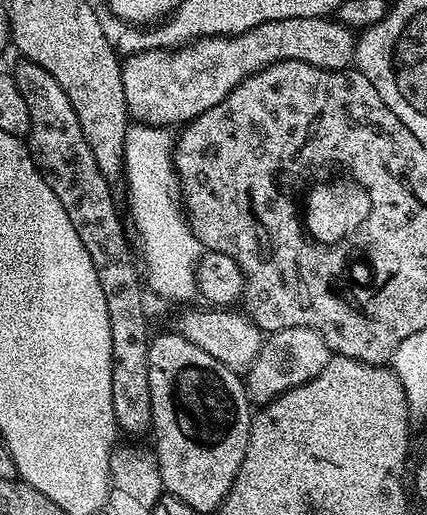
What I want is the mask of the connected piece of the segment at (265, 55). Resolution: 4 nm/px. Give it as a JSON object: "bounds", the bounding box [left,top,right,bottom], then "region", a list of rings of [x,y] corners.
{"bounds":[121,16,357,127],"region":[[[332,16],[328,17],[296,17],[295,19],[275,19],[274,21],[268,21],[267,23],[259,23],[259,27],[251,27],[247,31],[243,31],[242,33],[234,33],[231,37],[199,37],[196,41],[183,45],[180,47],[174,47],[171,49],[143,49],[140,51],[130,52],[130,57],[127,56],[122,60],[121,63],[121,78],[123,79],[123,95],[125,96],[125,102],[127,103],[127,107],[129,108],[129,116],[132,118],[134,122],[140,123],[142,125],[156,125],[158,127],[173,127],[173,124],[176,121],[181,121],[180,123],[188,123],[193,120],[193,118],[199,116],[203,111],[207,111],[211,107],[215,107],[219,103],[223,103],[223,99],[227,99],[227,95],[231,95],[231,91],[235,87],[239,87],[239,83],[243,83],[243,79],[247,79],[251,75],[255,75],[259,71],[263,71],[267,67],[271,67],[275,63],[283,63],[284,61],[302,61],[303,63],[311,63],[311,67],[323,67],[324,69],[347,69],[350,68],[354,64],[353,52],[355,51],[355,47],[357,46],[357,37],[355,36],[354,30],[350,29],[349,26],[344,25],[342,21],[338,21],[334,19]]]}

